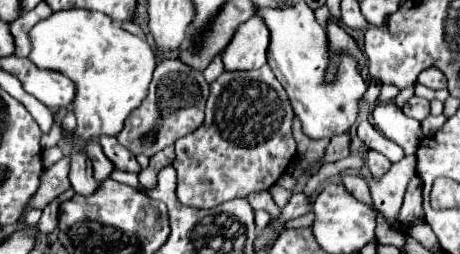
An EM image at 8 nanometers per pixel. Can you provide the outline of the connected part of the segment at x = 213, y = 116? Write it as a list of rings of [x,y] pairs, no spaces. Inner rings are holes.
[[[269,65],[247,73],[223,71],[211,83],[203,125],[175,143],[173,167],[179,177],[179,201],[187,207],[209,209],[235,197],[271,189],[295,157],[291,125],[291,103]]]

